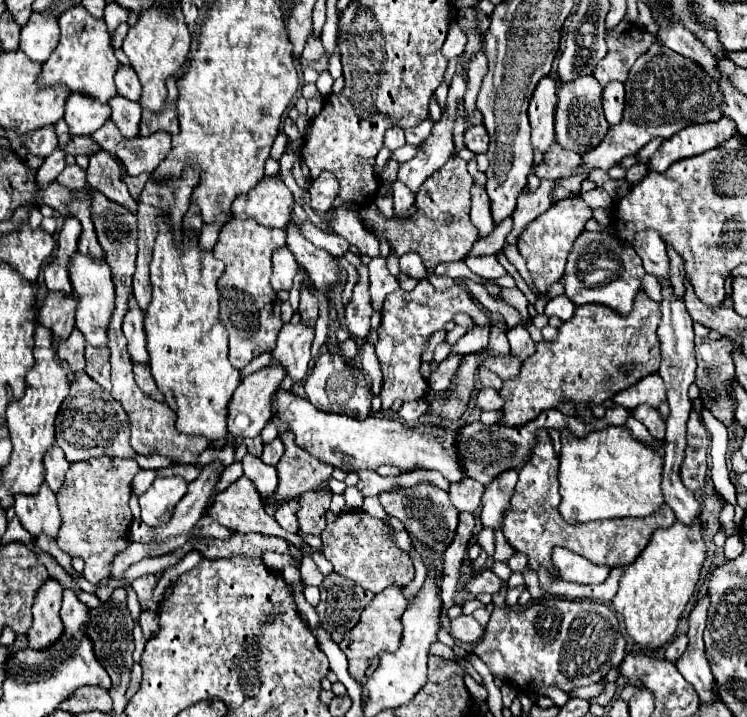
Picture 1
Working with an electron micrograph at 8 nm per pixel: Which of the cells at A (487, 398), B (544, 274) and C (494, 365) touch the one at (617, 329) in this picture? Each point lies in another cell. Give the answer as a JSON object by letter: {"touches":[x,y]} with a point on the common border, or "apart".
{"A":{"touches":[501,400]},"B":"apart","C":{"touches":[515,375]}}

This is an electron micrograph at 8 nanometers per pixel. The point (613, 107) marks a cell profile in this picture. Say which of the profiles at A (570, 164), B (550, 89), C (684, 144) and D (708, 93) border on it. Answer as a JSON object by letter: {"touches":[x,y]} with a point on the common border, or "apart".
{"A":"apart","B":"apart","C":"apart","D":{"touches":[624,106]}}

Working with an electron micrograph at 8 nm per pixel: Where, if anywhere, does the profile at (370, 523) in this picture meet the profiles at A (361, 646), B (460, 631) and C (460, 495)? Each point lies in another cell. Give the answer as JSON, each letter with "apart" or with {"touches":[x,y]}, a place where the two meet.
{"A":{"touches":[388,586]},"B":"apart","C":"apart"}

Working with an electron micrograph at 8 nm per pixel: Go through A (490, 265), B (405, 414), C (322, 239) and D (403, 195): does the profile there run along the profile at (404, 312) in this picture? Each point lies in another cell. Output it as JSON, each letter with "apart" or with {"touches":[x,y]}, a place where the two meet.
{"A":"apart","B":{"touches":[413,400]},"C":"apart","D":"apart"}

